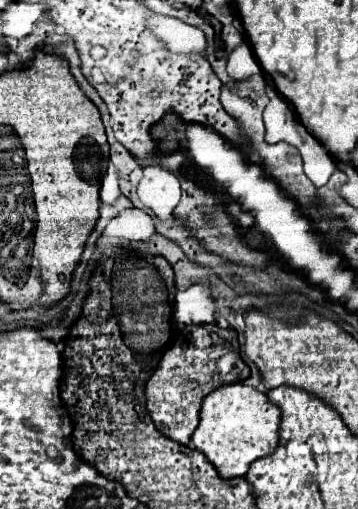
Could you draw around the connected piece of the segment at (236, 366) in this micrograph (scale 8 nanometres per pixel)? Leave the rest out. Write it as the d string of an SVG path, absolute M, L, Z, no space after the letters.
M192 326L184 332L186 338L176 338L174 344L162 356L156 372L146 384L146 408L154 426L168 438L188 444L198 426L198 414L202 398L220 386L242 382L250 376L250 368L240 358L238 342L232 342L236 334L232 330L220 330L218 326Z

